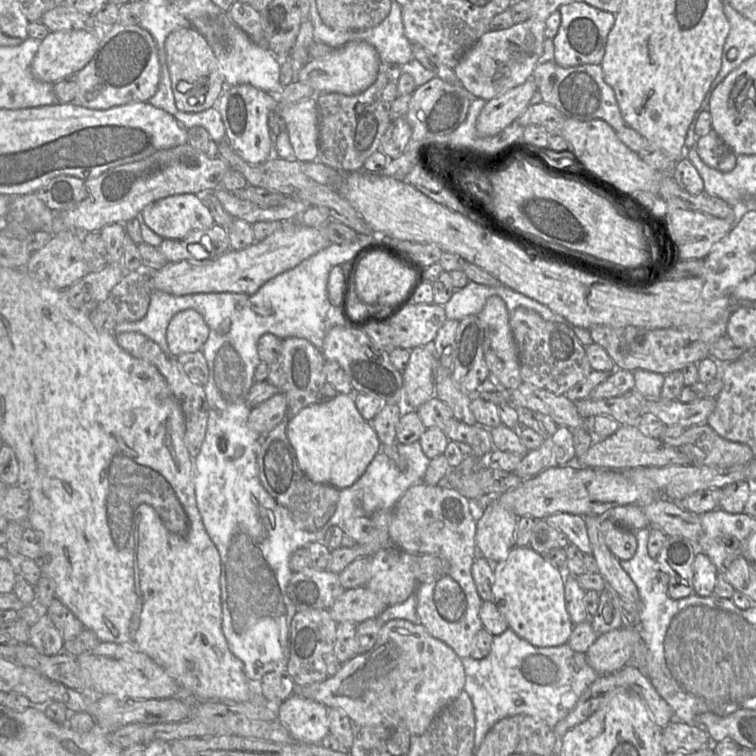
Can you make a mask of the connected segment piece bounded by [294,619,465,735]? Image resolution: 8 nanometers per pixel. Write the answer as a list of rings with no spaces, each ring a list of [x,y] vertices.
[[[393,619],[383,624],[374,646],[342,664],[333,676],[302,687],[295,692],[305,698],[346,712],[350,720],[360,726],[406,728],[413,735],[421,735],[442,709],[455,699],[465,685],[465,671],[461,658],[444,642],[429,634],[422,624],[405,619]]]

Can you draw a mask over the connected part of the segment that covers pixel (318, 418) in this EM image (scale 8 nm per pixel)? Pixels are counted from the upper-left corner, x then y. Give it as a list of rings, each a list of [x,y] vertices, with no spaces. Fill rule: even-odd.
[[[338,393],[330,400],[303,408],[290,420],[287,436],[303,473],[315,483],[332,483],[340,490],[353,485],[381,451],[371,422],[362,417],[355,405],[354,393]]]

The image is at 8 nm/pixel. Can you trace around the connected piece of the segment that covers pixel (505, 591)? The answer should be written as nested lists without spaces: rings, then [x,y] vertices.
[[[516,546],[504,560],[493,563],[493,572],[494,603],[510,629],[536,647],[568,643],[574,624],[565,603],[565,569],[555,567],[529,546]]]

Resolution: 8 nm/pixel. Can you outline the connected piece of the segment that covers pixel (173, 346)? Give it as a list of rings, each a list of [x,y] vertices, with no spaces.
[[[194,309],[176,313],[170,320],[166,339],[173,356],[200,351],[209,337],[209,327]]]

